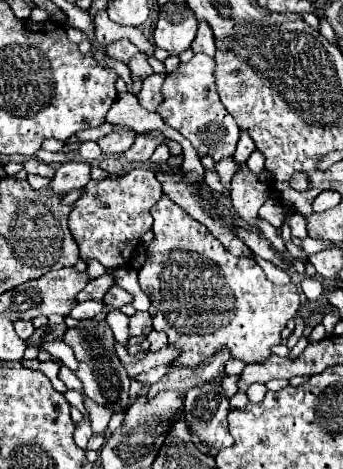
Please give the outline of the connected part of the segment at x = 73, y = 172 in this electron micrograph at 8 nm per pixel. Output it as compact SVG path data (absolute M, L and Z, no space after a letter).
M85 161L63 163L51 181L51 189L55 189L57 193L69 193L73 189L85 187L87 181L91 181L89 171L91 171L91 165Z

